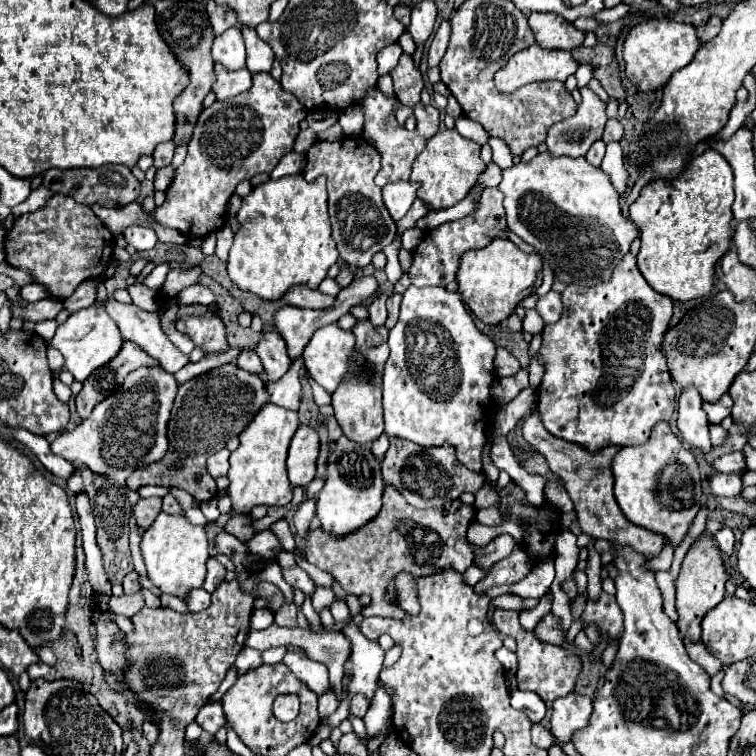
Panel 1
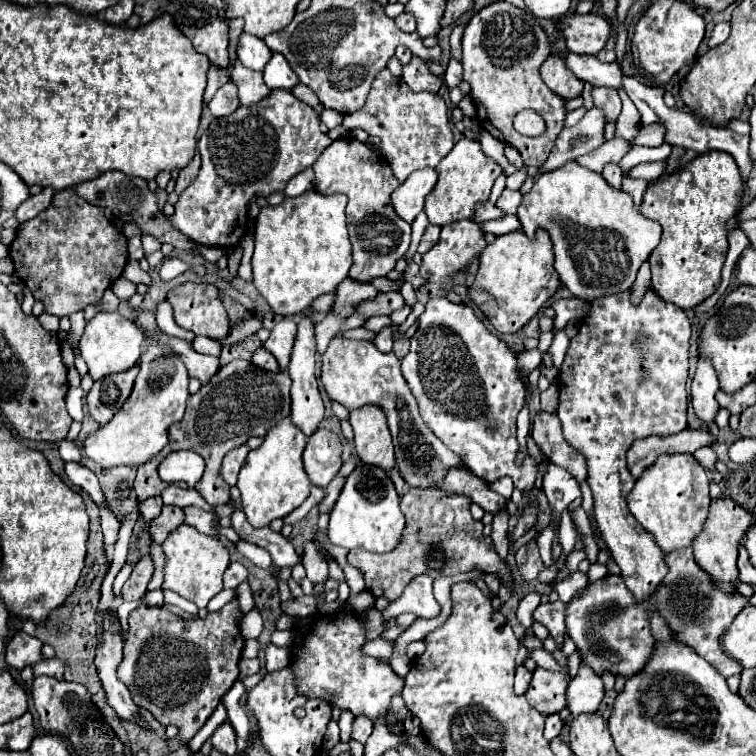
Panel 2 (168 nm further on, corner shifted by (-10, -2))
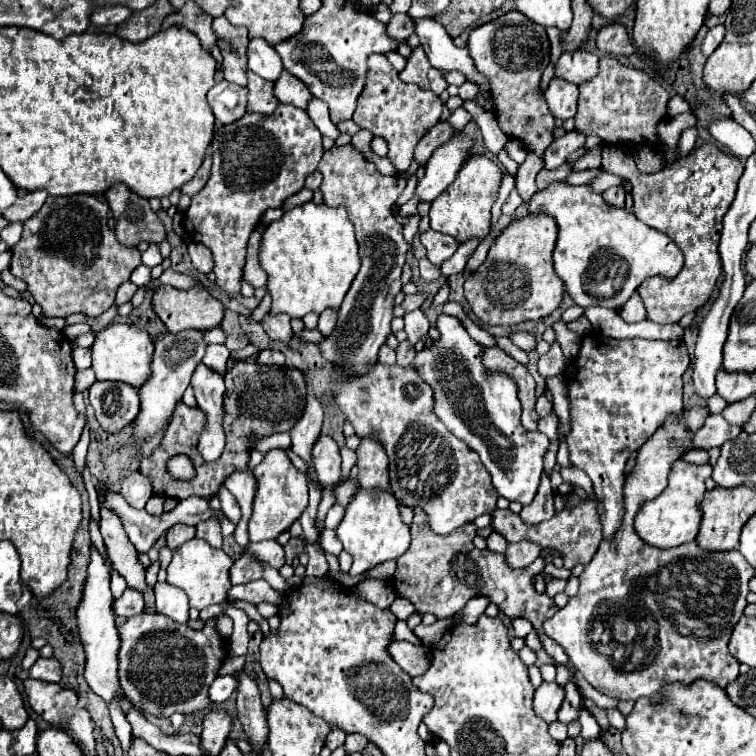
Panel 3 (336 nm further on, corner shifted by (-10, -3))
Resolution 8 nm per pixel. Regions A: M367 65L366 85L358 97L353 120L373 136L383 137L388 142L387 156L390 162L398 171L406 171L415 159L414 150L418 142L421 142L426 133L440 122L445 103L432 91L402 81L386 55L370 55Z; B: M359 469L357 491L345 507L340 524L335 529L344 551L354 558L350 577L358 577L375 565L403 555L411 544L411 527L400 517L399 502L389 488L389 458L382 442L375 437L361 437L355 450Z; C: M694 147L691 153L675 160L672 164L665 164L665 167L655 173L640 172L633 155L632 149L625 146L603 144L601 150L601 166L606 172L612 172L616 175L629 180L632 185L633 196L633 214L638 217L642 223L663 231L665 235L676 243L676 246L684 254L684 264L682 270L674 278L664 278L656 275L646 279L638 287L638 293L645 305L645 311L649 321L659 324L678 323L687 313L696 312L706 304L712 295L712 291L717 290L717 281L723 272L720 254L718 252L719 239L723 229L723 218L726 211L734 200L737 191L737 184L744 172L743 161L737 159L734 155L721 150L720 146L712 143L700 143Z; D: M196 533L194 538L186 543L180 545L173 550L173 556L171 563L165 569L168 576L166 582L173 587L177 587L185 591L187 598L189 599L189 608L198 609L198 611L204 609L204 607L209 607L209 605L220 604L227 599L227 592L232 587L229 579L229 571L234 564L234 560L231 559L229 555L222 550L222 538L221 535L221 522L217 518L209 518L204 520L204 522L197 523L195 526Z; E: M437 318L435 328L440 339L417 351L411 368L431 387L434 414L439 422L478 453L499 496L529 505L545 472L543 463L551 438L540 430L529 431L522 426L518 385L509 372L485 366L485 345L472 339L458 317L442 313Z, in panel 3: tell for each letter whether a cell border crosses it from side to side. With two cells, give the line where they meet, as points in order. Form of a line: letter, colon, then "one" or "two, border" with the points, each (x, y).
A: one
B: two, border (359, 486), (379, 486), (389, 490)
C: one
D: two, border (195, 536), (203, 538), (213, 546), (220, 548)
E: one

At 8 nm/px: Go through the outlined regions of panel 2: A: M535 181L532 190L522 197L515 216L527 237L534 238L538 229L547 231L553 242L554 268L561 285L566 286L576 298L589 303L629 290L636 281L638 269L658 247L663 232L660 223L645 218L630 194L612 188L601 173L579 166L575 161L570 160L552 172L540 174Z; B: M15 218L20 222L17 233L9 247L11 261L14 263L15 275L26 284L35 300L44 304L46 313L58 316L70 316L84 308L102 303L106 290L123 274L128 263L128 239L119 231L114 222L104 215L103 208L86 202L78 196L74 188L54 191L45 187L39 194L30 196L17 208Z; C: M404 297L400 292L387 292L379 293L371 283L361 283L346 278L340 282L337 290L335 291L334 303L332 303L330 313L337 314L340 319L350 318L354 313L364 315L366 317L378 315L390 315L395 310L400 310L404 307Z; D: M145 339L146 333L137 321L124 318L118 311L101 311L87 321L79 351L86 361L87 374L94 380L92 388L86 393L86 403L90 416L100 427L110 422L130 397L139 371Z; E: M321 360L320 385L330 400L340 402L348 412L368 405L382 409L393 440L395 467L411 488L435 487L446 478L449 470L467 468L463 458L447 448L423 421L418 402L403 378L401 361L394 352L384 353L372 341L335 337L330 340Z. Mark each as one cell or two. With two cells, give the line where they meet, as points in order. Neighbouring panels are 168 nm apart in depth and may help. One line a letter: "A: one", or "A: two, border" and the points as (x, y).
A: one
B: two, border (55, 191), (44, 209), (20, 224)
C: two, border (379, 293), (375, 297), (362, 302), (355, 309), (356, 312)
D: two, border (138, 365), (133, 365), (124, 371), (109, 373), (94, 381)
E: one

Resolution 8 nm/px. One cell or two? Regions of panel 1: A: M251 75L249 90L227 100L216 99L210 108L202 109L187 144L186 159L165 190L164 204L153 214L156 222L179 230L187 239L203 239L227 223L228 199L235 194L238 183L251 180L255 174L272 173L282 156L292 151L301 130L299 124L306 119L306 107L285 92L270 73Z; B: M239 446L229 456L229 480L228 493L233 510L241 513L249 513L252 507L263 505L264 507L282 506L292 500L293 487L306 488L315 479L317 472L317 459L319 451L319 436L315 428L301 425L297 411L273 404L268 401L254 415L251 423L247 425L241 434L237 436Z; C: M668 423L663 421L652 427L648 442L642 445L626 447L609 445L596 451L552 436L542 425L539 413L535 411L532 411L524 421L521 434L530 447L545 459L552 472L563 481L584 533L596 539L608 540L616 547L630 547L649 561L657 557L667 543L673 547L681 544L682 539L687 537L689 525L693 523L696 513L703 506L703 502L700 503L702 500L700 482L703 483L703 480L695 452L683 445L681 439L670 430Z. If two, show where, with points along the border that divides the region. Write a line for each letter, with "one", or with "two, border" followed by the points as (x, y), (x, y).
A: one
B: two, border (300, 424), (289, 441), (285, 460), (287, 478), (293, 486)
C: two, border (621, 447), (610, 465), (617, 505), (627, 519), (661, 534), (668, 542)

